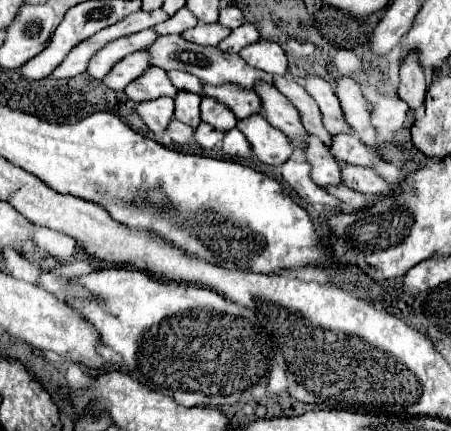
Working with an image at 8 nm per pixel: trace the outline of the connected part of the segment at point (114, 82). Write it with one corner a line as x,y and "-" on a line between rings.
146,51
130,53
130,57
124,57
122,61
118,61
118,63
110,69
110,73
102,79
102,83
104,83
108,89
122,91
130,81
134,81
136,77
140,77
146,67
150,67
150,63
148,63
148,53
146,53

